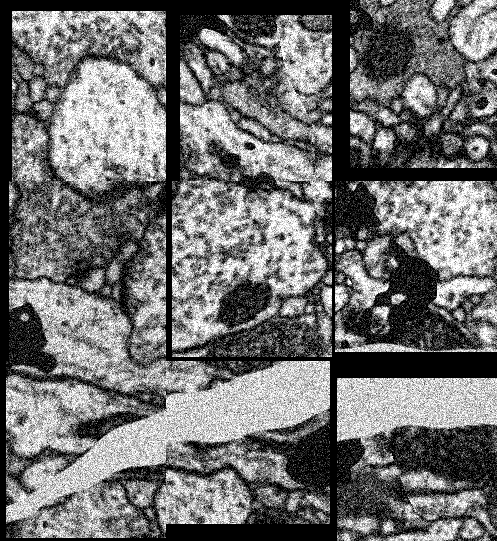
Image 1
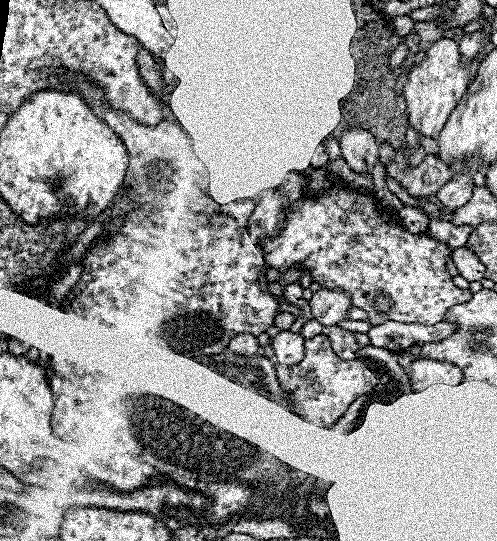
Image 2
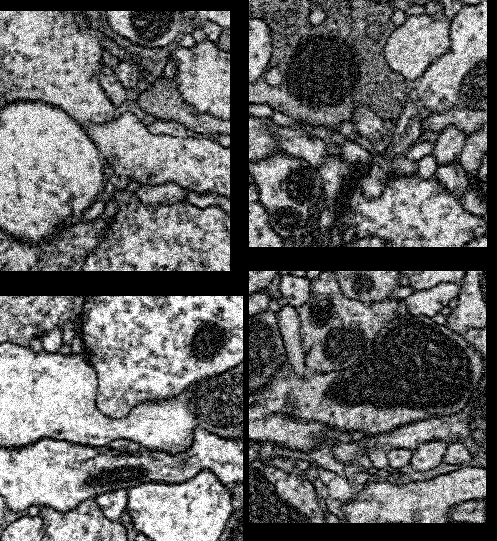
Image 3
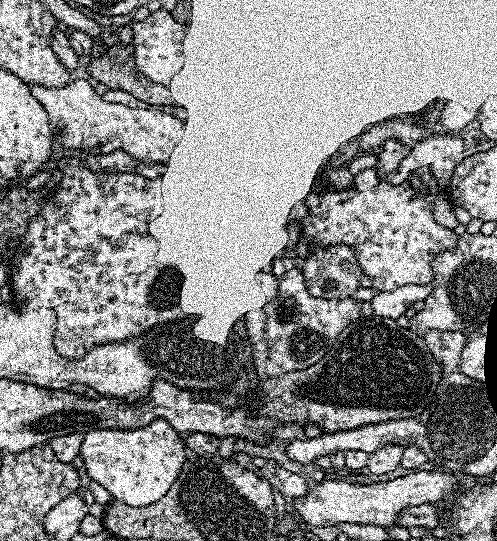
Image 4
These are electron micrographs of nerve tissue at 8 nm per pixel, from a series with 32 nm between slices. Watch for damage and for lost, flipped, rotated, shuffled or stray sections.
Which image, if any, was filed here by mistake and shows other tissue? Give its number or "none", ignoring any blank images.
none

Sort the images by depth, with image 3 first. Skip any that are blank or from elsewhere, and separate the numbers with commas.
3, 4, 1, 2

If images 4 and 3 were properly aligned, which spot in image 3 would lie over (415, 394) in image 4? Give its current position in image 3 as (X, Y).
(454, 391)

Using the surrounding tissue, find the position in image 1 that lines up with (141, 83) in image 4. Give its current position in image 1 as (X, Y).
(276, 119)

